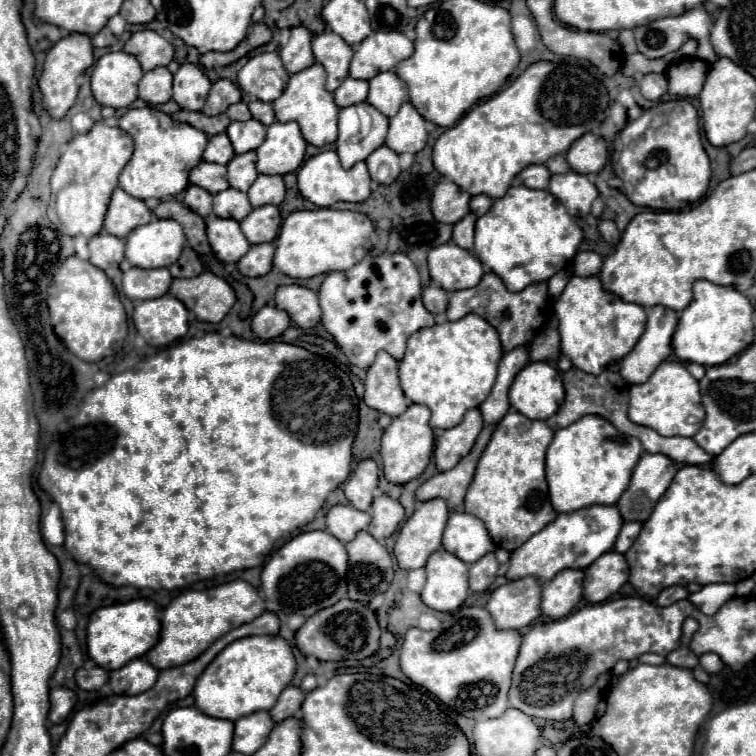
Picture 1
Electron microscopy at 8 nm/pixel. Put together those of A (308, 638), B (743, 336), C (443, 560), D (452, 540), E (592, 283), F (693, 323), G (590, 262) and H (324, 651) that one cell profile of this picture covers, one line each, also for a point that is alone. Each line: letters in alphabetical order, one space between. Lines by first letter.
A H
B F
C
D
E
G

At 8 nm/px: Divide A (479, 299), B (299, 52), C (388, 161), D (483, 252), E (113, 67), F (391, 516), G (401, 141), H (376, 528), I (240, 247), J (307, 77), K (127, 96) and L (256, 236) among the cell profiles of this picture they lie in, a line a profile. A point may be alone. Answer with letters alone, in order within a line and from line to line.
A
B
C
D
E K
F H
G
I
J
L

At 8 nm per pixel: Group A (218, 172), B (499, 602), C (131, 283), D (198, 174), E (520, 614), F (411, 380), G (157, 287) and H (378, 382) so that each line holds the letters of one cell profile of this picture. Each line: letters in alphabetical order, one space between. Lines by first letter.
A D
B E
C G
F
H

